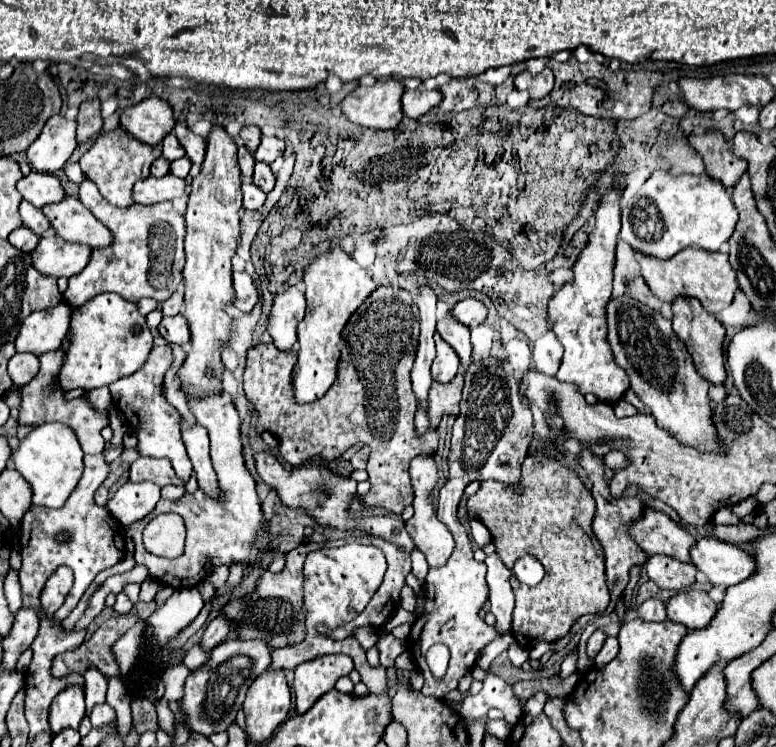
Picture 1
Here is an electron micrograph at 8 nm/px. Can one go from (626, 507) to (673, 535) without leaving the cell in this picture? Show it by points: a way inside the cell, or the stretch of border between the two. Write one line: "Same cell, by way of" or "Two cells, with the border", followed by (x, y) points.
Two cells, with the border (644, 507), (643, 515), (636, 522), (632, 523), (631, 535), (648, 557)

